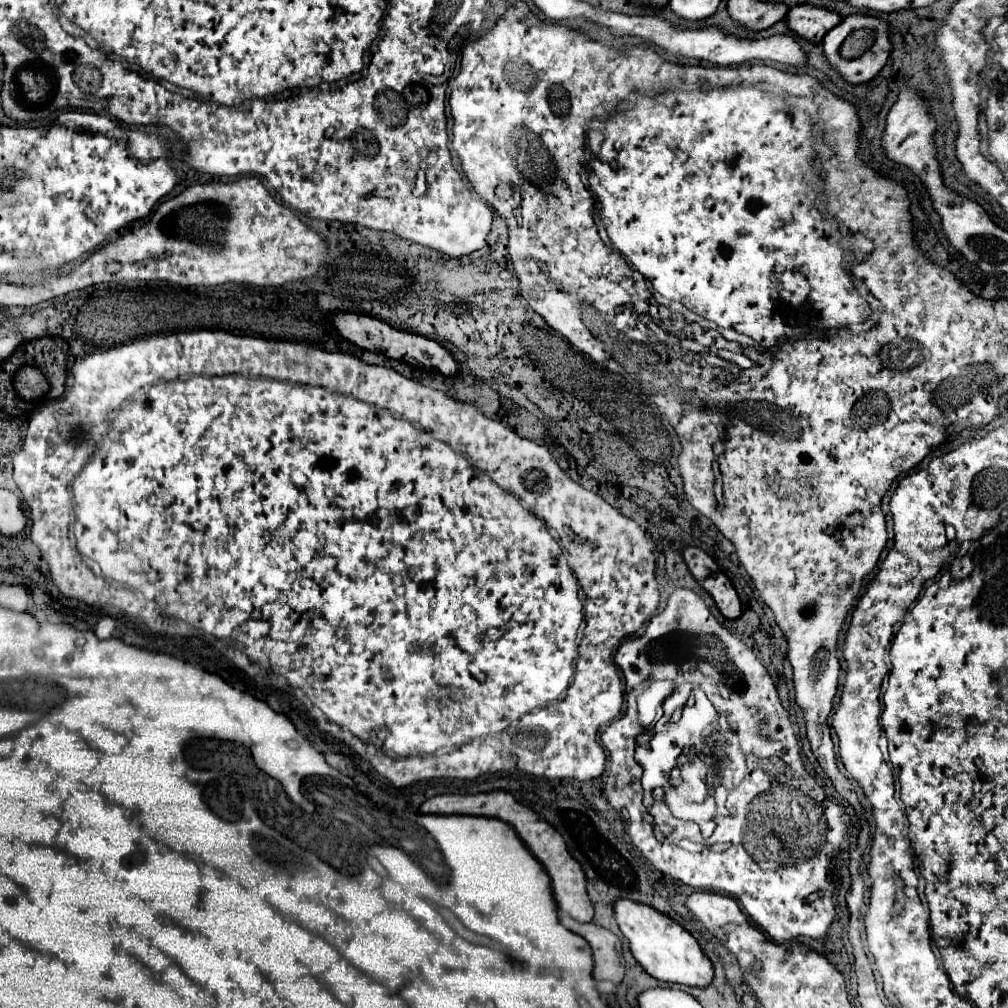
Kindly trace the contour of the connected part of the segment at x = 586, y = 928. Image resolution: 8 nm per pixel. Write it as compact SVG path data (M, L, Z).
M561 913L559 921L561 921L563 927L567 927L569 931L581 935L591 945L593 961L595 961L593 977L597 981L607 979L607 981L613 981L615 985L619 985L623 975L625 975L625 967L623 967L621 957L617 953L619 937L615 933L603 929L603 927L595 927L593 923L579 923L579 921L571 919L565 913Z

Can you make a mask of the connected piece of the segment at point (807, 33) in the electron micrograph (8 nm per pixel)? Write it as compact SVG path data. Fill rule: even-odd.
M797 5L791 7L787 13L787 27L799 35L801 39L809 41L809 43L821 43L823 35L827 35L837 23L841 21L841 17L837 13L825 11L825 9L817 9L811 5Z

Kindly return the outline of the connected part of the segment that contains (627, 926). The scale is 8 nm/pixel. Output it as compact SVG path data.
M617 899L613 903L613 913L617 925L625 939L629 941L629 949L635 961L655 979L667 983L683 983L691 987L705 987L713 979L713 967L709 957L703 955L699 949L697 939L687 933L681 925L677 925L667 915L659 913L645 903L637 903L631 899Z

